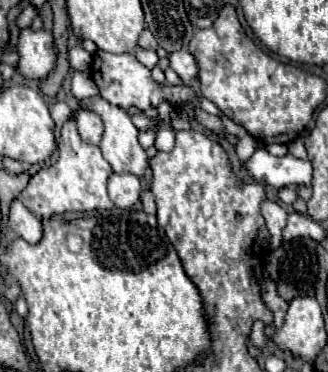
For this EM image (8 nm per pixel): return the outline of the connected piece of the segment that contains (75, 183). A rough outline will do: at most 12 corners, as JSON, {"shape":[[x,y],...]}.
{"shape":[[64,122],[58,162],[30,178],[20,202],[42,222],[112,210],[112,168]]}

